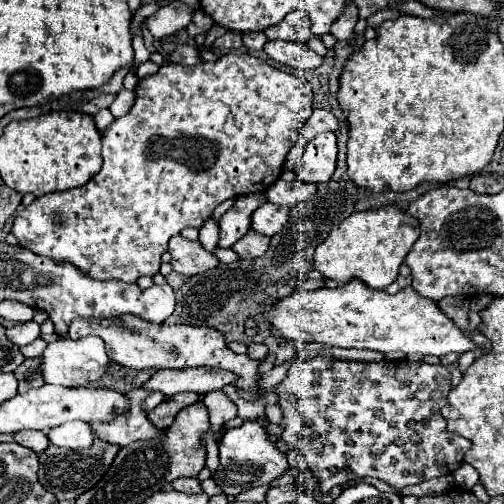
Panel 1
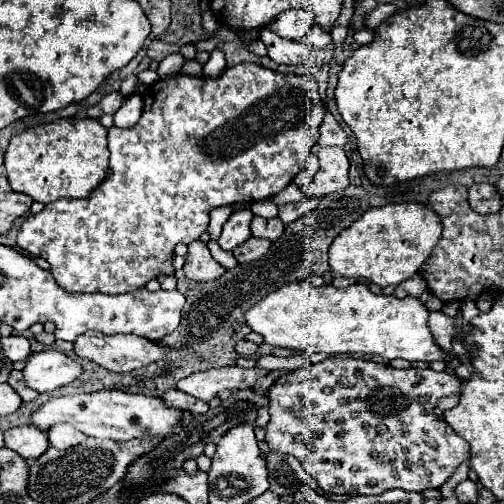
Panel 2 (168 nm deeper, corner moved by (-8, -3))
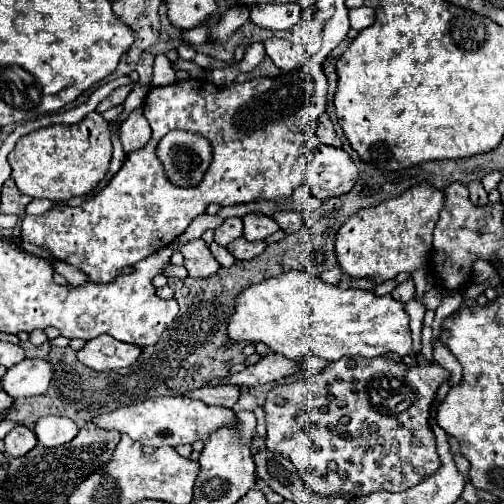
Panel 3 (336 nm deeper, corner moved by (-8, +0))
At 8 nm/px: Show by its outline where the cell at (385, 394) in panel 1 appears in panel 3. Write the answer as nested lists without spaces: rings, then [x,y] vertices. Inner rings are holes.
[[[384,355],[384,357],[344,357],[344,359],[338,359],[338,361],[332,361],[324,367],[324,371],[320,371],[318,375],[310,375],[310,377],[304,377],[302,381],[294,381],[294,383],[284,383],[284,385],[276,385],[268,391],[268,397],[266,397],[266,403],[264,403],[264,411],[266,411],[266,423],[268,423],[268,435],[266,435],[266,449],[270,451],[276,451],[276,453],[282,453],[284,457],[288,457],[296,467],[298,471],[302,473],[306,485],[322,495],[322,497],[338,497],[338,495],[352,495],[352,497],[360,497],[360,495],[368,495],[368,493],[374,493],[374,491],[404,491],[404,489],[410,489],[414,485],[418,485],[420,481],[424,481],[428,475],[436,473],[440,469],[440,457],[438,457],[438,451],[436,451],[436,437],[428,425],[428,409],[434,401],[434,395],[438,391],[438,387],[448,381],[450,373],[446,369],[442,369],[438,363],[432,363],[432,365],[414,365],[414,367],[408,367],[404,363],[394,363],[392,355]]]

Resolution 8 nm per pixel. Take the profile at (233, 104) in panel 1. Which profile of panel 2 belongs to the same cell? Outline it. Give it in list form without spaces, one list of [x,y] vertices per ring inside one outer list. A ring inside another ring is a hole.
[[[238,64],[238,66],[230,66],[222,72],[222,76],[218,78],[196,78],[196,76],[170,76],[170,78],[162,78],[158,82],[154,82],[150,88],[146,88],[146,92],[142,94],[144,98],[144,112],[140,122],[130,128],[116,128],[112,126],[108,130],[108,146],[110,146],[110,170],[112,176],[108,176],[88,198],[80,198],[80,200],[56,200],[52,204],[46,204],[42,212],[38,214],[30,214],[20,232],[18,232],[18,244],[28,250],[30,254],[44,258],[50,266],[52,266],[52,274],[54,280],[58,282],[58,286],[62,286],[62,290],[66,292],[82,292],[82,294],[90,294],[90,292],[104,292],[104,294],[122,294],[122,292],[132,292],[138,290],[142,286],[146,286],[148,280],[156,278],[158,274],[172,274],[172,256],[174,256],[174,246],[178,242],[190,244],[194,240],[200,238],[202,232],[206,232],[208,228],[208,214],[212,208],[218,206],[226,206],[226,204],[238,204],[238,202],[258,202],[258,200],[266,200],[268,196],[278,194],[280,190],[284,190],[292,178],[306,166],[308,154],[312,150],[312,146],[318,142],[318,126],[322,124],[322,118],[326,114],[322,98],[318,96],[318,84],[312,76],[304,76],[304,74],[280,74],[268,68],[262,68],[258,64]]]

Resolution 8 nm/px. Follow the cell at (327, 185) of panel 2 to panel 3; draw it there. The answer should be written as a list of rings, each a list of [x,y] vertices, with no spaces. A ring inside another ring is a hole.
[[[318,145],[314,159],[308,165],[306,181],[312,187],[314,197],[328,199],[348,193],[358,179],[358,169],[344,149]]]

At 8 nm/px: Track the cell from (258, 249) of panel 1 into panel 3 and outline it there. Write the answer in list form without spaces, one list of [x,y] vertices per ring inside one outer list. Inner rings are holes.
[[[240,237],[240,239],[232,241],[230,245],[226,245],[226,249],[236,259],[254,259],[254,257],[258,257],[266,249],[266,243],[264,241],[248,241],[248,239]]]

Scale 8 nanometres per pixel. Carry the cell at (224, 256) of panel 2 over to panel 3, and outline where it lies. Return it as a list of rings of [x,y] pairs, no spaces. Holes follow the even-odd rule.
[[[212,243],[212,245],[208,245],[208,249],[212,251],[212,255],[216,257],[216,261],[218,261],[222,267],[232,267],[232,265],[234,265],[236,259],[228,253],[226,247],[222,247],[222,245],[218,245],[218,243]]]

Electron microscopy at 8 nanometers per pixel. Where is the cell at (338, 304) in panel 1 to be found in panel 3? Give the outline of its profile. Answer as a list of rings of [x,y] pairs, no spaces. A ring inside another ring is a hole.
[[[288,271],[278,277],[266,279],[258,285],[248,287],[240,293],[236,299],[236,311],[230,317],[228,323],[228,337],[238,343],[250,343],[250,341],[262,341],[272,351],[292,359],[300,361],[304,357],[322,357],[326,361],[336,361],[344,355],[362,355],[362,357],[376,357],[386,353],[396,355],[412,355],[412,333],[408,327],[408,313],[404,311],[404,303],[392,299],[390,295],[378,297],[372,291],[364,289],[340,289],[336,285],[324,283],[320,277],[312,277],[304,271]]]

